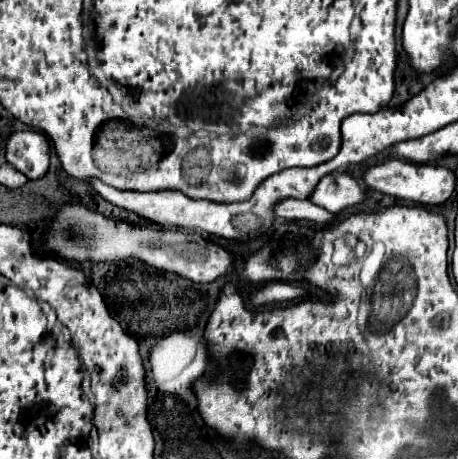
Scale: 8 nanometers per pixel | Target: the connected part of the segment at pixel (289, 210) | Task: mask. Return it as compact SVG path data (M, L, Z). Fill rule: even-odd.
M282 200L276 204L274 208L276 216L284 218L284 220L292 220L292 222L310 222L314 226L330 226L334 222L334 214L330 214L328 210L312 204L310 200Z

